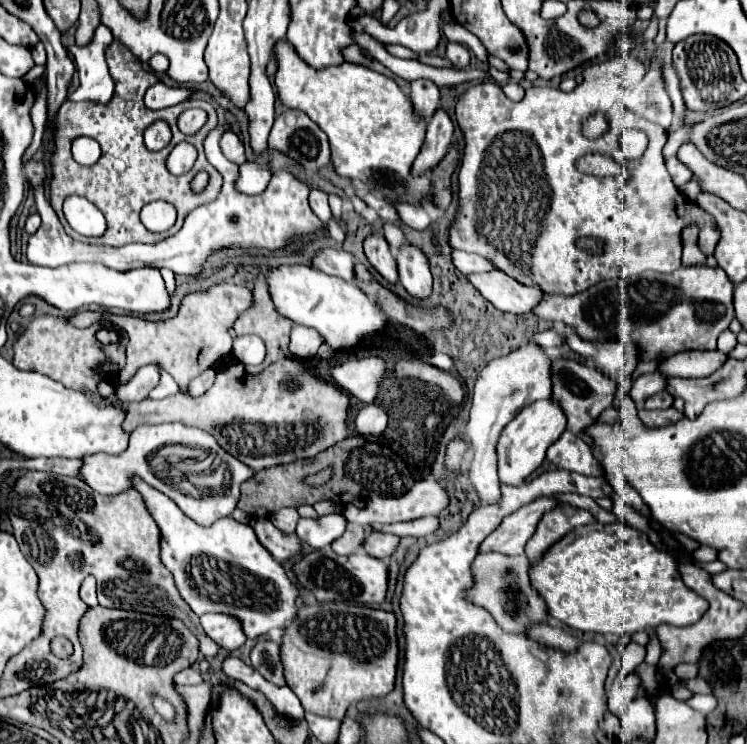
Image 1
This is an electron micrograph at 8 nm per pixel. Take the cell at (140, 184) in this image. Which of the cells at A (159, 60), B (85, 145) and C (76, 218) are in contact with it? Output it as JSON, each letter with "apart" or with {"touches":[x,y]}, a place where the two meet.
{"A":{"touches":[150,69]},"B":{"touches":[77,137]},"C":{"touches":[94,205]}}

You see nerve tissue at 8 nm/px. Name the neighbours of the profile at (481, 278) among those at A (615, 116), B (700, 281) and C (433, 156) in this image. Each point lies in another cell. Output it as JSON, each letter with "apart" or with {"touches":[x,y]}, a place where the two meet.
{"A":{"touches":[519,281]},"B":{"touches":[537,303]},"C":"apart"}

